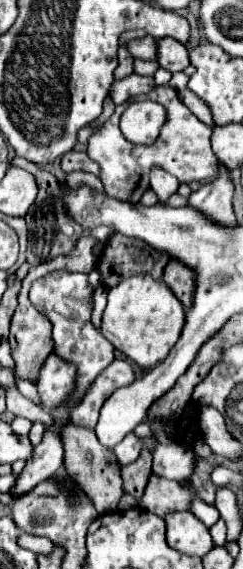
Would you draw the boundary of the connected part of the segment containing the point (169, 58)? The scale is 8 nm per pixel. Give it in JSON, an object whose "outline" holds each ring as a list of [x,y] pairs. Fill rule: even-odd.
{"outline":[[[169,37],[159,39],[159,65],[169,73],[179,73],[189,67],[189,51],[179,41],[171,41]]]}

